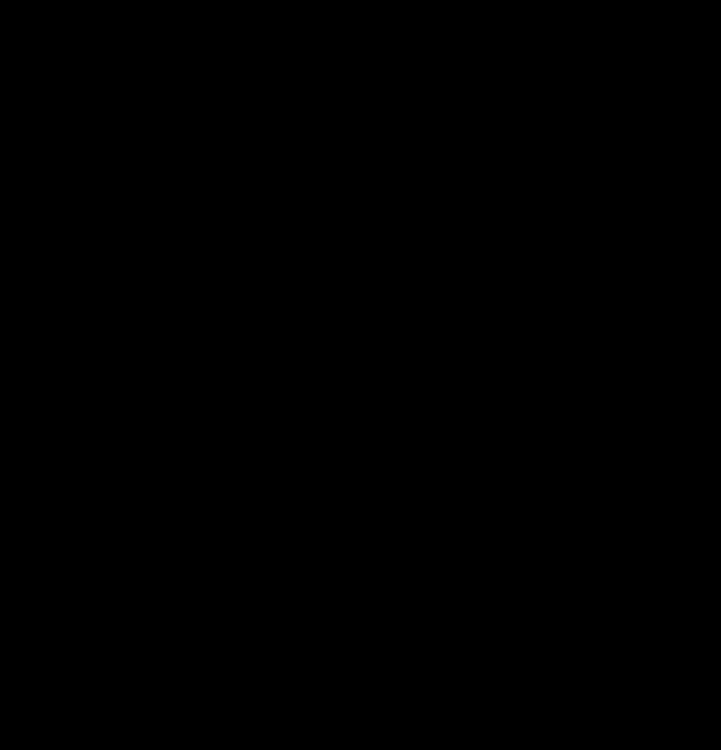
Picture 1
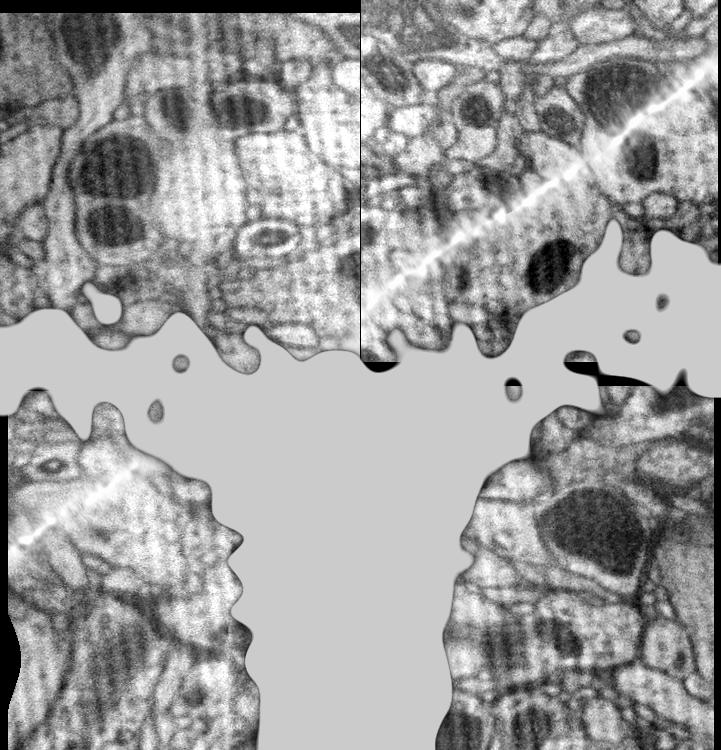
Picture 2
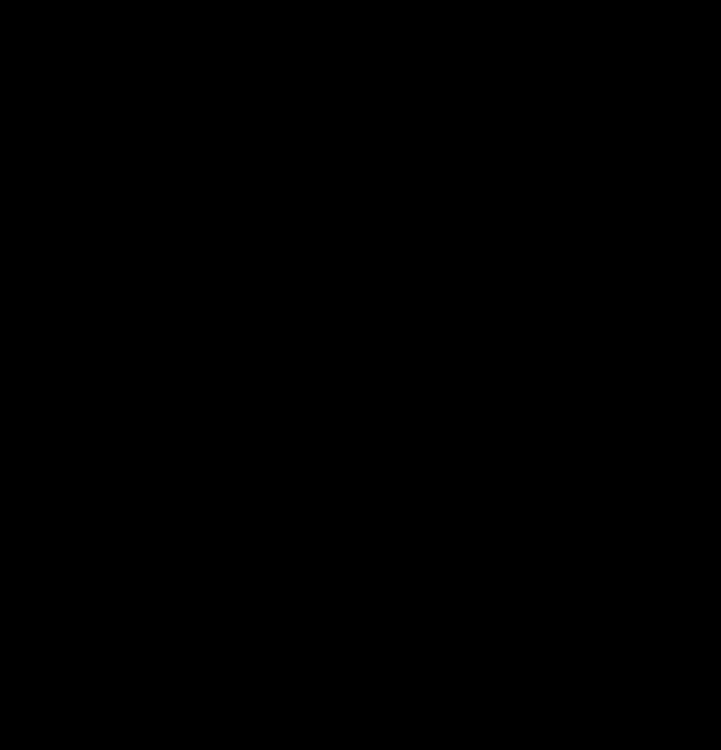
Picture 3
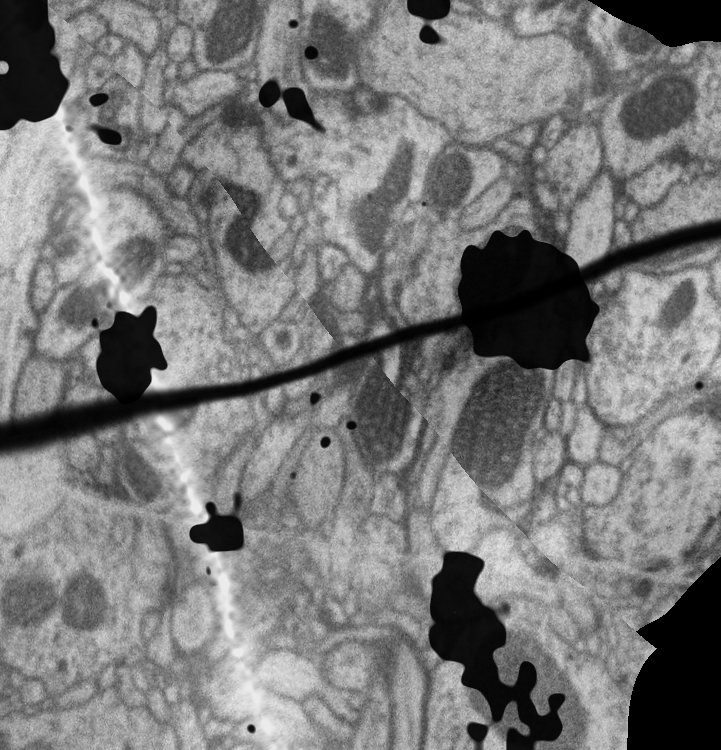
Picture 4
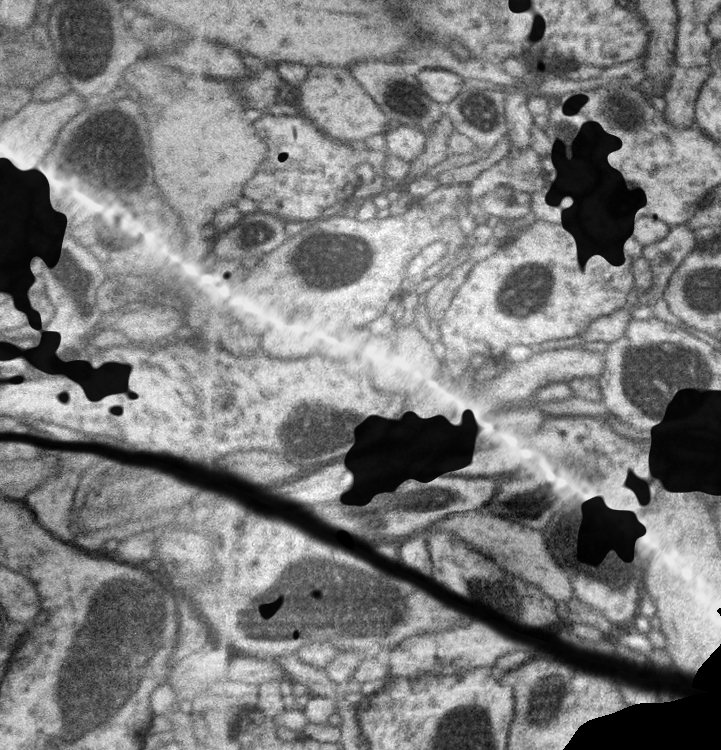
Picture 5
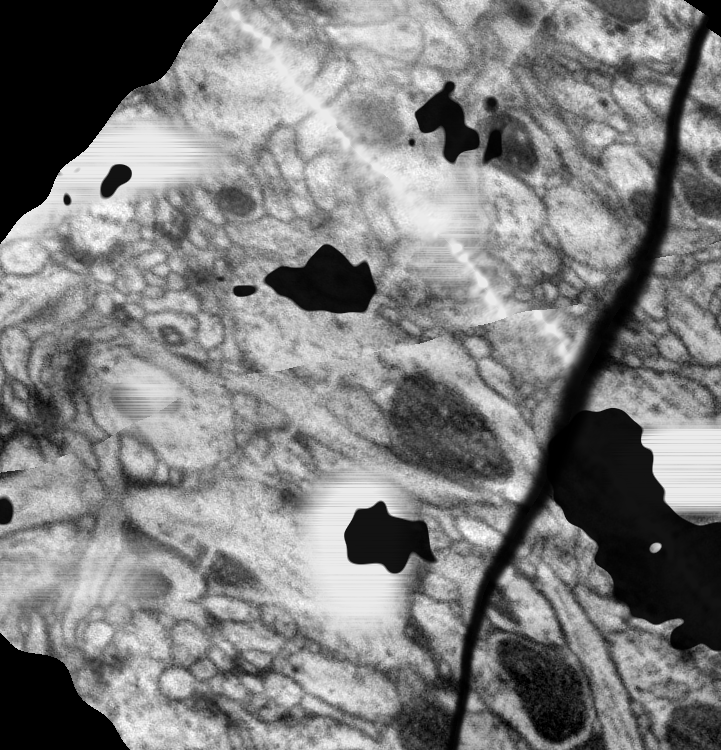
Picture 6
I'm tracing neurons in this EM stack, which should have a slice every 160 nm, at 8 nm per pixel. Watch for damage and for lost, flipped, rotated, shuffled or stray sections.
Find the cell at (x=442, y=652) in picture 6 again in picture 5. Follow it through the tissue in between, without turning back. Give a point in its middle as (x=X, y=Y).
(x=475, y=579)

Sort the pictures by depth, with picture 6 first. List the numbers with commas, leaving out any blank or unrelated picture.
6, 2, 5, 4

